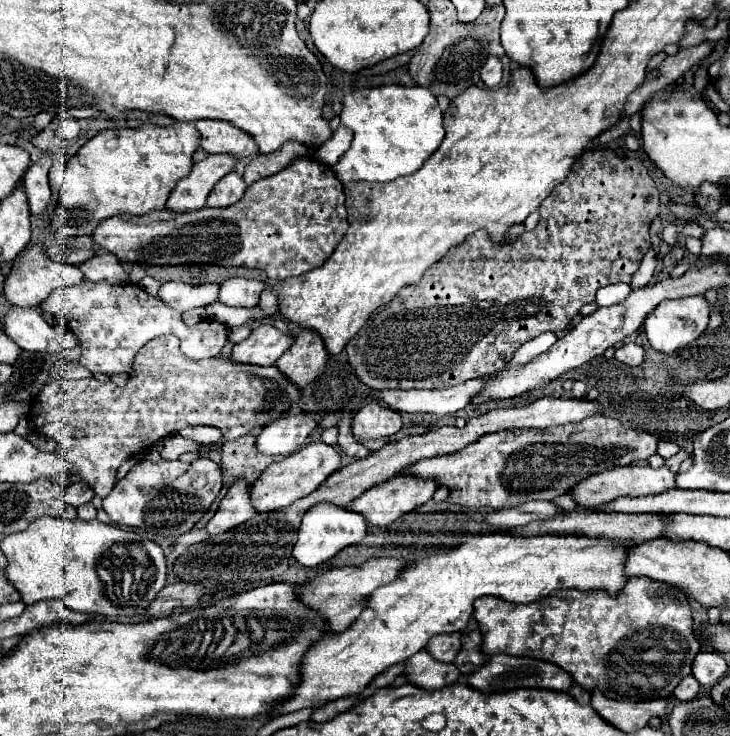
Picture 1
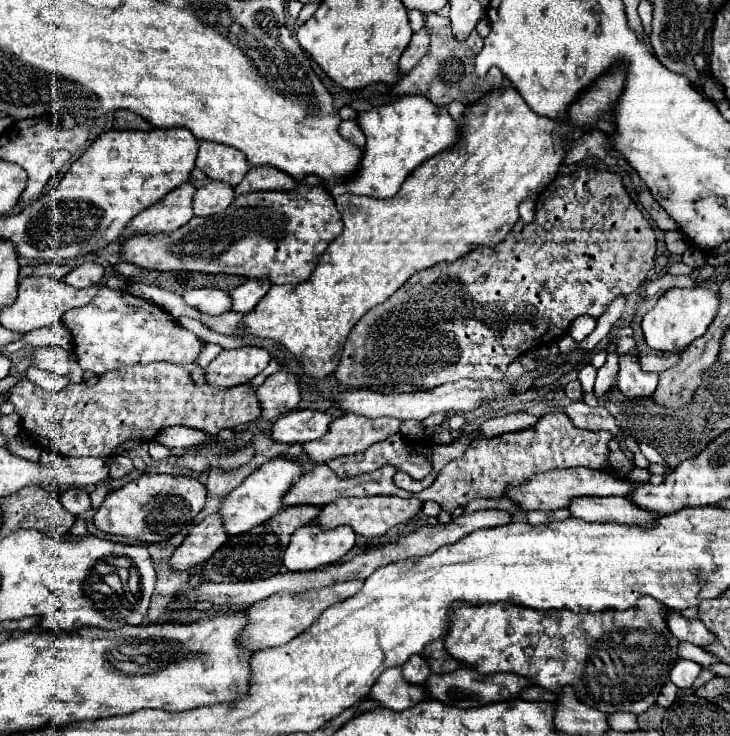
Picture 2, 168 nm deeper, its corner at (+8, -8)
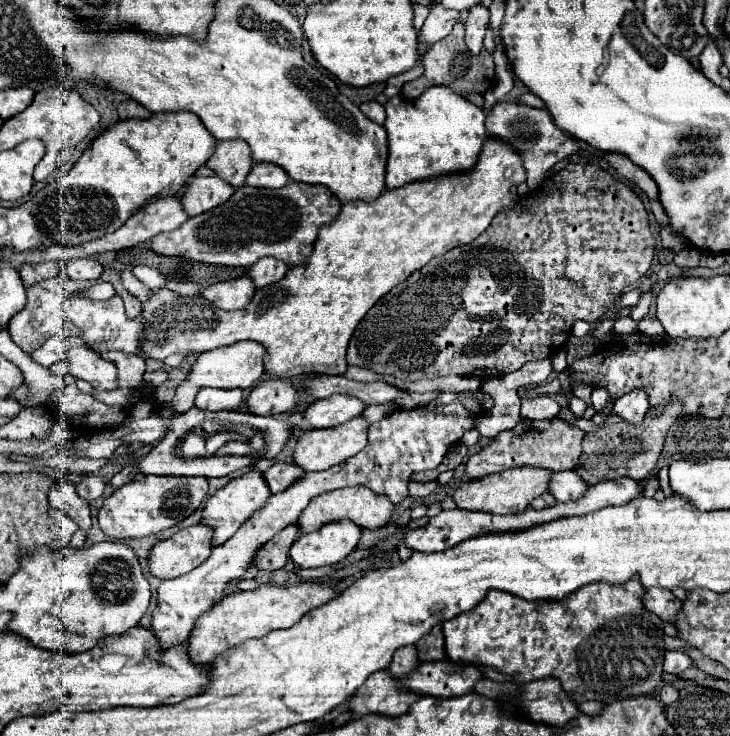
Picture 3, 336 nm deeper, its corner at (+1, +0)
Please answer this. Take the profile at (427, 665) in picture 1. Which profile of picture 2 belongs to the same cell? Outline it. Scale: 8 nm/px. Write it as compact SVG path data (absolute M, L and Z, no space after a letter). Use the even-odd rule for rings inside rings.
M399 667L387 669L377 681L375 687L369 693L369 699L377 701L381 707L391 711L405 711L419 701L427 699L427 693L421 685L409 685Z

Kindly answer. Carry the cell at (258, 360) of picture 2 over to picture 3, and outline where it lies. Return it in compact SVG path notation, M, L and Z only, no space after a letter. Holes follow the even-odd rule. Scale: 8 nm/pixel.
M240 341L236 345L218 347L218 349L198 355L188 379L184 379L176 389L176 395L172 401L174 409L178 413L188 411L194 405L194 397L200 387L216 387L216 389L236 389L236 387L250 389L250 387L254 387L256 381L264 373L264 355L266 355L266 347L262 347L260 343L254 343L254 341Z

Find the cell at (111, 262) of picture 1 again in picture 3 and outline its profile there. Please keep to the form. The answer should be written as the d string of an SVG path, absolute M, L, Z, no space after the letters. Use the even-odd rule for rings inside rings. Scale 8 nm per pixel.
M92 257L72 259L66 265L66 275L76 281L96 281L102 275L102 265Z

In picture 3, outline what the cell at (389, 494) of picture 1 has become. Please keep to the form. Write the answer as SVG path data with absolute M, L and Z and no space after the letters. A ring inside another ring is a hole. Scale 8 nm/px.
M344 487L344 489L334 489L324 495L314 497L308 503L308 507L302 511L302 515L298 517L298 525L302 527L302 533L312 533L312 531L318 531L326 523L350 519L364 529L380 529L390 523L394 511L396 511L396 505L386 495L378 495L370 491L368 487Z

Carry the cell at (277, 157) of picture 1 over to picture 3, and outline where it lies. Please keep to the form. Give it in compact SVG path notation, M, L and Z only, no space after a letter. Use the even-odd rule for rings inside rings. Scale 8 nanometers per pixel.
M256 163L246 179L246 185L264 189L278 189L284 187L286 183L288 183L286 171L274 163Z

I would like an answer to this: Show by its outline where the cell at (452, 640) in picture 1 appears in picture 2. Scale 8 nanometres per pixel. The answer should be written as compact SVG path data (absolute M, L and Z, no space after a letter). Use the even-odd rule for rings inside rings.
M411 655L411 659L401 667L401 673L411 685L423 685L423 681L431 675L431 669L421 655Z

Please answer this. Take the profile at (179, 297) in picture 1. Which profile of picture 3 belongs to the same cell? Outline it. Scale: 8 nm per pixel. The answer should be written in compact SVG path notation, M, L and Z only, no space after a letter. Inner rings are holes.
M248 277L232 279L232 281L222 281L222 283L212 283L202 291L202 297L214 303L218 309L224 311L234 311L234 309L244 309L256 287Z

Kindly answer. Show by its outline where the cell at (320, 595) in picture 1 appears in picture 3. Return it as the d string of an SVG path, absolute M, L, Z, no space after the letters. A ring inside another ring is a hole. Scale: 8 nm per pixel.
M302 581L292 587L262 583L254 591L230 593L220 603L216 603L214 609L208 611L208 615L198 619L198 623L194 625L194 631L190 633L190 639L188 639L190 657L196 659L196 663L212 663L212 659L216 655L248 641L252 637L264 637L266 633L270 633L274 629L290 629L308 611L328 603L338 593L340 591L334 585L318 583L318 581Z

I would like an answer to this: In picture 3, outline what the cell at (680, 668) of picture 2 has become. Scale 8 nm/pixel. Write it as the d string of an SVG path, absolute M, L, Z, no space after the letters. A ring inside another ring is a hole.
M668 651L664 657L664 671L666 673L680 675L682 671L686 671L690 667L694 667L694 661L682 651Z

